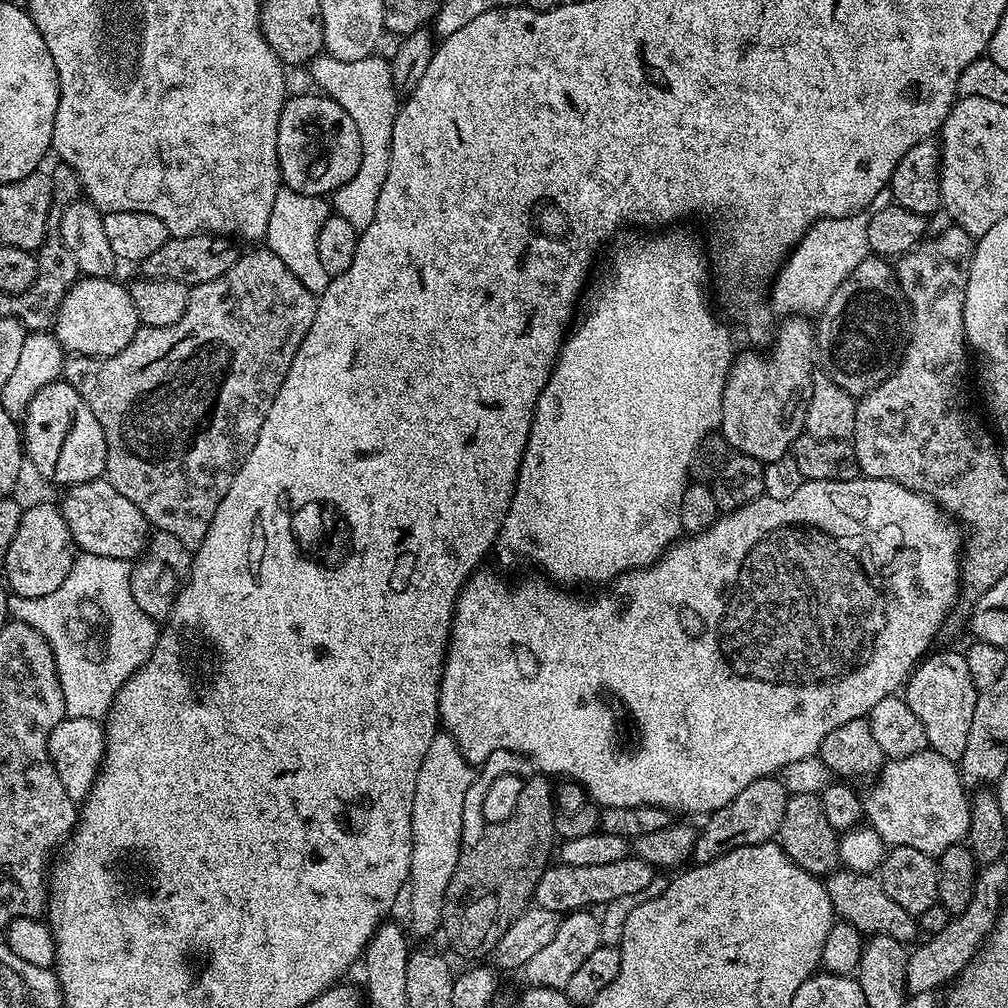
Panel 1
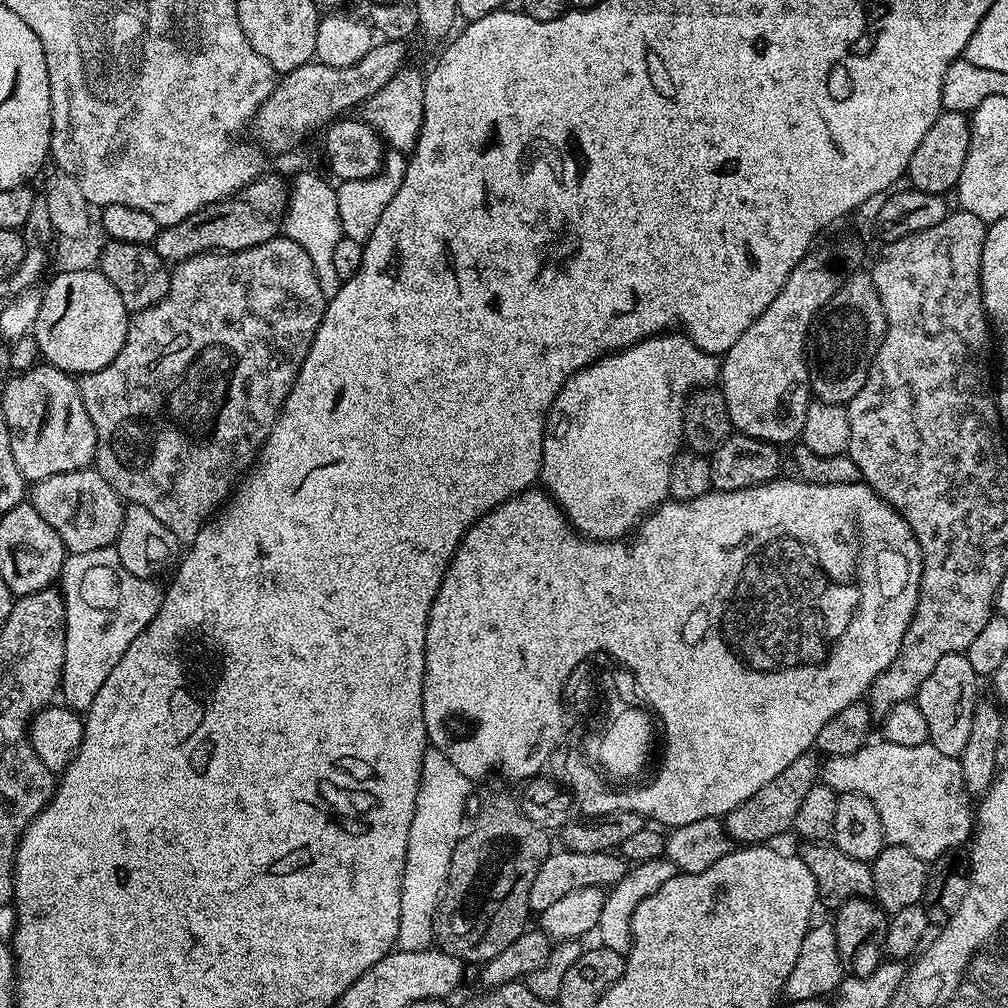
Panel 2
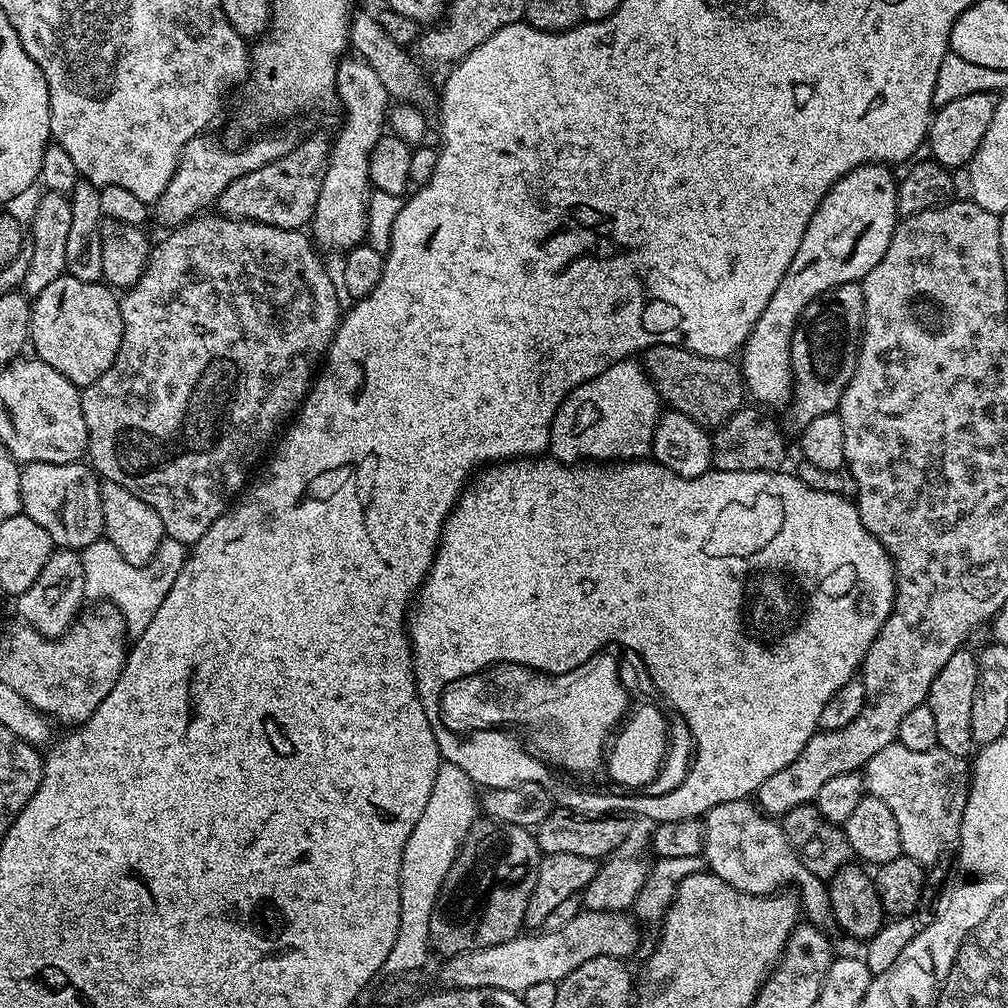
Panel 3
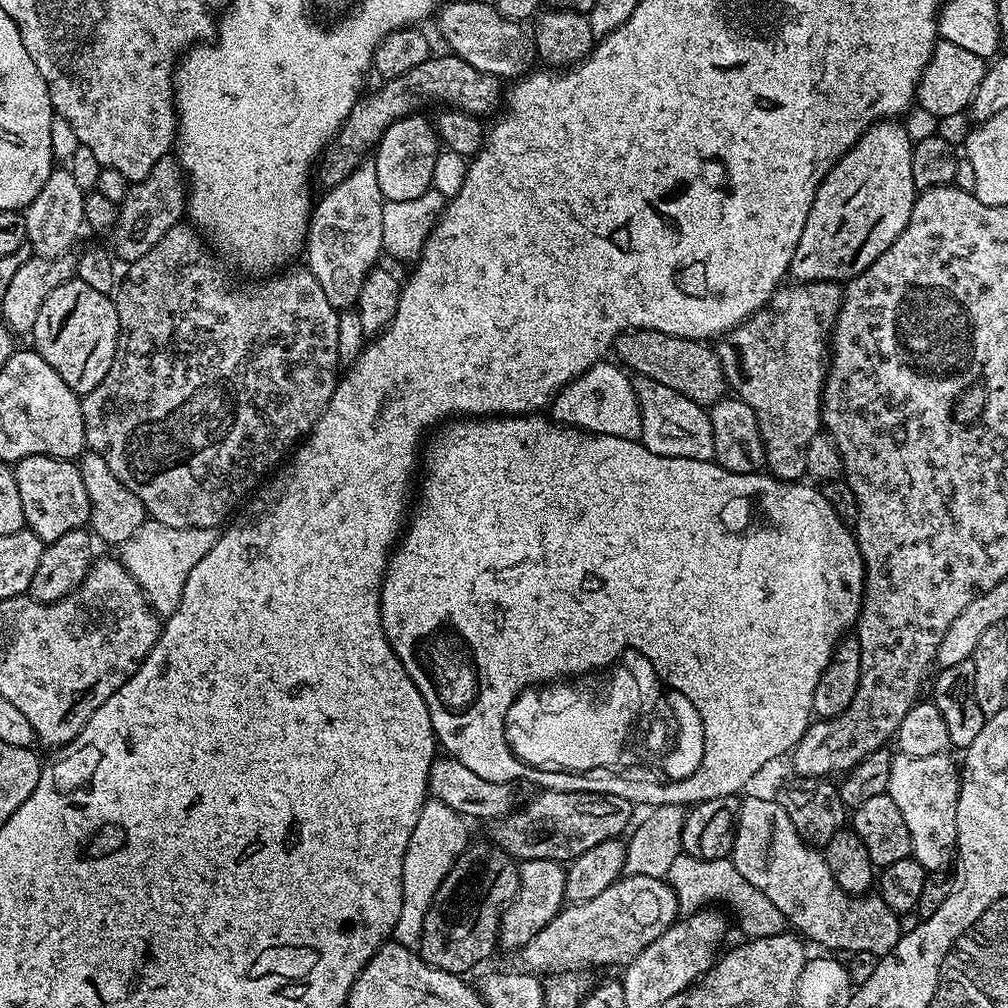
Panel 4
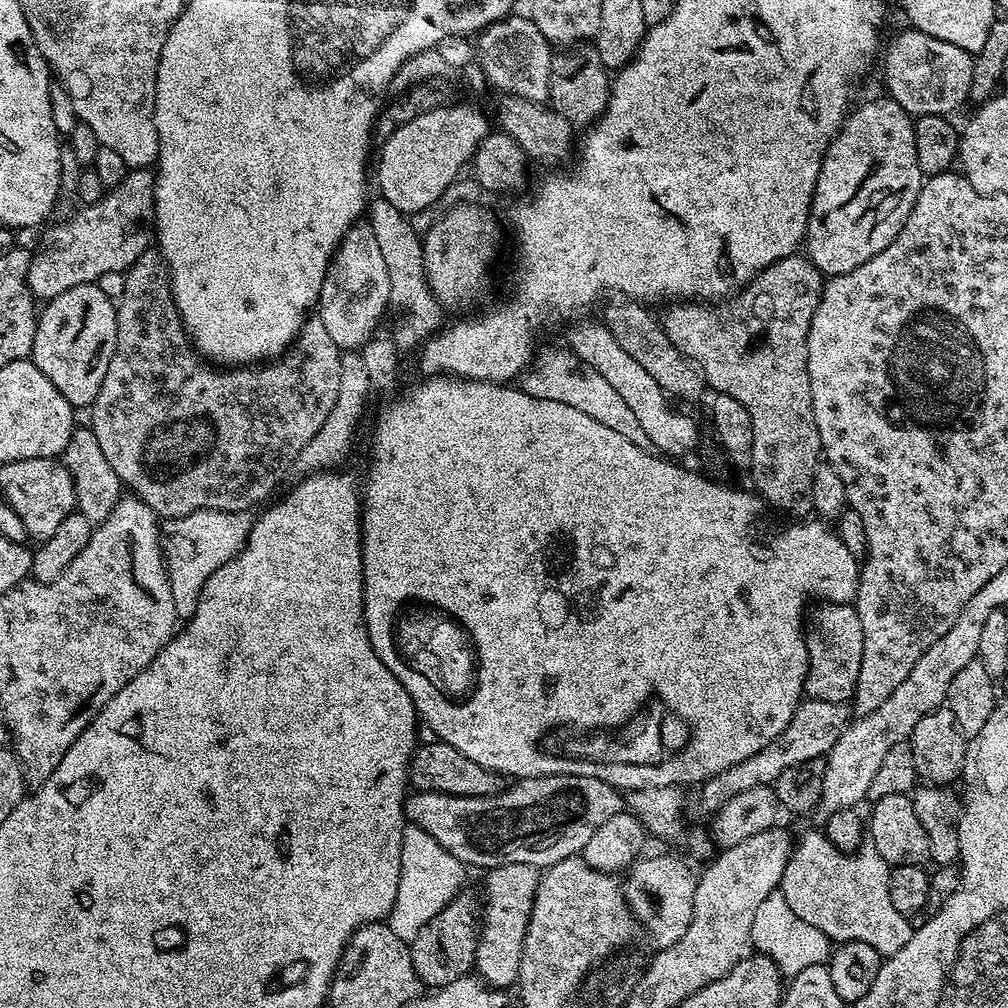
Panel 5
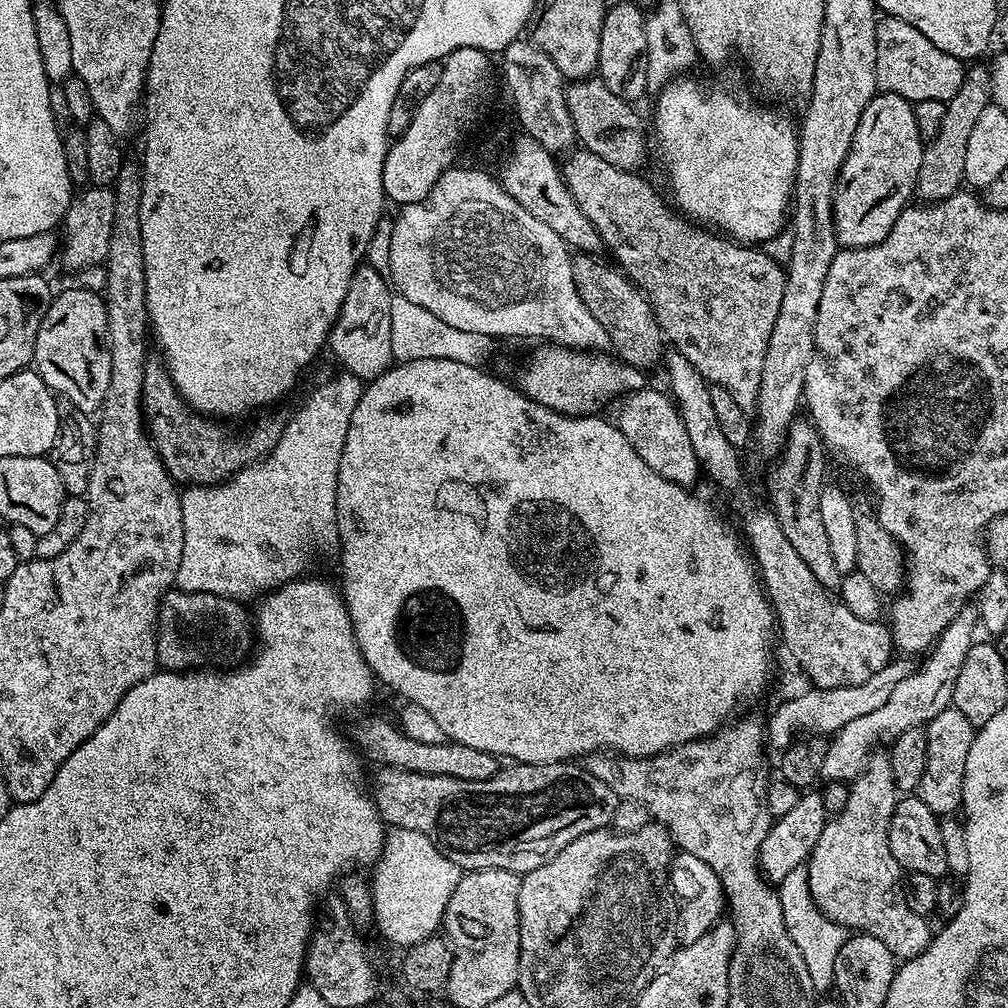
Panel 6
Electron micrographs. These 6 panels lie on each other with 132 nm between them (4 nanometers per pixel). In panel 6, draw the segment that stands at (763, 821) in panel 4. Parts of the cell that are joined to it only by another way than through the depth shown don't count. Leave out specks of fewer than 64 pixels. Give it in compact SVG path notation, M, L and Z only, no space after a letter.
M872 755L863 774L848 784L846 810L839 818L829 819L825 823L812 855L806 861L806 871L812 901L826 918L830 918L835 924L841 924L846 930L878 938L878 942L886 945L886 950L895 954L897 961L903 962L918 958L918 954L926 950L934 932L933 929L928 929L929 921L925 917L914 914L910 906L906 906L902 869L898 866L898 858L894 858L894 854L890 852L888 841L890 818L898 799L896 776L892 772L891 759L887 755L880 755Z

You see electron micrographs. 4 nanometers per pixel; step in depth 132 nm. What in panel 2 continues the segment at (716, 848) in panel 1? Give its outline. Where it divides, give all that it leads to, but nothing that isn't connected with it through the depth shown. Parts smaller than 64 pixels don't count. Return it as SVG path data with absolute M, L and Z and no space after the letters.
M805 754L794 758L774 782L766 782L754 798L746 798L742 806L730 810L727 816L723 817L722 823L724 831L737 845L740 846L760 846L765 842L772 842L775 836L783 834L787 828L791 829L796 822L798 806L802 806L802 801L806 799L806 794L810 794L812 787L818 783L822 768L812 754Z

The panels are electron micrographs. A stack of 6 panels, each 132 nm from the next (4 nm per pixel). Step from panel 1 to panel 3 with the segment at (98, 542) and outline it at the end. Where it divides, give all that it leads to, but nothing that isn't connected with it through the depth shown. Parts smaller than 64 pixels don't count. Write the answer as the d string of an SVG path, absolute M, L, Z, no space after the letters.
M34 462L23 465L20 470L23 515L34 518L34 522L38 522L38 526L50 534L57 549L83 550L90 546L90 542L104 535L100 485L97 473L84 462Z

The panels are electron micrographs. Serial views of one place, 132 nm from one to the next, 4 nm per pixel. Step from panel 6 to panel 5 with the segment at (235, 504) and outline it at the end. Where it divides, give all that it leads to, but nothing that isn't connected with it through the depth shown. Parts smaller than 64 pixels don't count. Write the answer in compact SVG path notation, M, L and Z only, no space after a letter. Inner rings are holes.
M348 350L343 353L344 361L342 362L342 382L338 386L338 402L334 402L334 410L330 410L330 416L326 418L326 422L322 422L322 430L318 430L318 434L314 434L314 438L310 438L310 442L306 442L306 446L300 452L298 461L299 467L308 469L304 470L332 470L340 464L352 452L352 439L356 436L356 427L360 424L360 415L364 412L364 402L368 398L368 391L372 388L372 376L368 373L368 364L360 357L361 353L356 350ZM198 510L182 518L163 521L164 567L168 569L168 576L172 580L174 610L181 621L186 622L194 614L206 578L210 578L218 566L230 562L230 558L242 551L252 529L252 522L253 517L248 512L226 510Z

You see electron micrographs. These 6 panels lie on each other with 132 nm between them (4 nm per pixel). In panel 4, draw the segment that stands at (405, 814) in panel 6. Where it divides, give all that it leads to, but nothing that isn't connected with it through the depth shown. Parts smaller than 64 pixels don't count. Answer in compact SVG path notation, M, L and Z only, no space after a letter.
M544 790L533 795L527 804L517 808L516 811L511 812L509 816L504 817L495 825L494 843L503 852L509 852L513 860L517 862L533 860L534 858L571 862L576 856L590 850L590 846L598 846L598 842L623 837L633 823L632 811L634 811L632 801L626 798L618 798L614 794L606 794L605 792L550 792Z

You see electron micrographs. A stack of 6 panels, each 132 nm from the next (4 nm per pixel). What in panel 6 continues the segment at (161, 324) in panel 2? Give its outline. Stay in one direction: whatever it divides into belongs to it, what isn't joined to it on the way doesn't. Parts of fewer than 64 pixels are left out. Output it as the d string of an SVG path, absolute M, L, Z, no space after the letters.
M153 358L144 361L142 406L148 438L155 446L168 476L180 486L225 483L249 464L267 456L278 442L285 426L283 419L264 416L253 422L252 429L245 436L231 432L224 425L227 423L202 416L192 409L180 396L167 368L159 359Z

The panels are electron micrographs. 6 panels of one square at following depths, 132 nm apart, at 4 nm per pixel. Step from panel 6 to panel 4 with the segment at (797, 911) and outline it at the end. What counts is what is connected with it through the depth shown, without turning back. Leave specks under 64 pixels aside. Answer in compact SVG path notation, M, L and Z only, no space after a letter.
M681 855L674 858L667 874L668 885L674 890L676 901L680 907L680 912L691 914L701 911L705 907L707 900L729 900L736 907L736 916L740 919L740 928L745 932L745 937L757 940L763 936L773 936L785 931L786 921L784 915L750 882L740 879L734 874L731 859L722 860L701 860L699 856Z

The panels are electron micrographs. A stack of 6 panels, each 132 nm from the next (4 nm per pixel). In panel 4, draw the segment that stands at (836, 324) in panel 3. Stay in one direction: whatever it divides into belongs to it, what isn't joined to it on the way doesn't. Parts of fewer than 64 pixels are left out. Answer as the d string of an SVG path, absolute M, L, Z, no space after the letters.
M809 280L807 282L792 282L787 286L781 286L772 294L770 303L759 308L755 314L749 319L742 321L738 327L733 328L723 338L715 341L716 357L718 362L722 362L722 374L724 375L724 383L729 389L734 391L735 399L746 402L750 406L750 410L754 410L754 418L758 418L758 430L760 437L764 443L764 463L767 471L771 475L777 476L779 480L799 481L806 473L806 446L810 442L810 438L814 438L822 428L820 419L820 400L824 396L824 380L828 376L828 365L830 363L830 337L832 327L836 324L836 319L840 313L840 307L844 301L844 293L839 283L830 280Z

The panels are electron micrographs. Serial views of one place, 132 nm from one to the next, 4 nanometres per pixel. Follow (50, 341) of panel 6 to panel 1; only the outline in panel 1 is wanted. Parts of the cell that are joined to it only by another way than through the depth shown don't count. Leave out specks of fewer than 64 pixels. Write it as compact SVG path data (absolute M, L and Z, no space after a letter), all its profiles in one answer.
M84 276L73 284L72 289L66 294L66 298L62 300L62 306L56 311L54 335L65 353L73 356L113 356L126 350L126 346L132 341L134 334L141 326L138 310L134 306L134 298L125 285L123 288L116 278L107 276L102 278Z

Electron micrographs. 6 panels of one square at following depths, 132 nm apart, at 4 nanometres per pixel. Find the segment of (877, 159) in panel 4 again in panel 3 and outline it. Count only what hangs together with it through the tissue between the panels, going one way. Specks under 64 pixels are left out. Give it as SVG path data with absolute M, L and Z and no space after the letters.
M863 164L858 166L850 174L846 174L842 178L838 178L838 182L834 182L834 186L830 186L830 190L826 194L826 198L822 198L822 202L814 210L814 218L810 218L810 226L806 226L806 234L802 234L802 243L798 246L798 254L794 254L794 262L790 262L790 266L786 266L786 274L782 274L782 282L778 282L778 290L774 290L774 295L770 297L770 302L766 302L766 310L762 310L762 314L758 318L758 322L754 322L754 326L750 330L748 340L744 343L744 347L738 356L738 367L740 374L744 378L744 387L747 395L752 396L757 405L768 408L783 409L789 403L792 394L792 335L798 331L799 322L806 306L810 302L814 302L822 293L837 288L843 284L854 284L863 281L866 274L870 274L870 270L874 270L874 266L878 266L878 262L882 262L882 254L886 254L886 246L890 246L890 238L894 234L898 223L898 213L896 210L896 189L898 187L897 177L892 177L893 169L886 164Z

